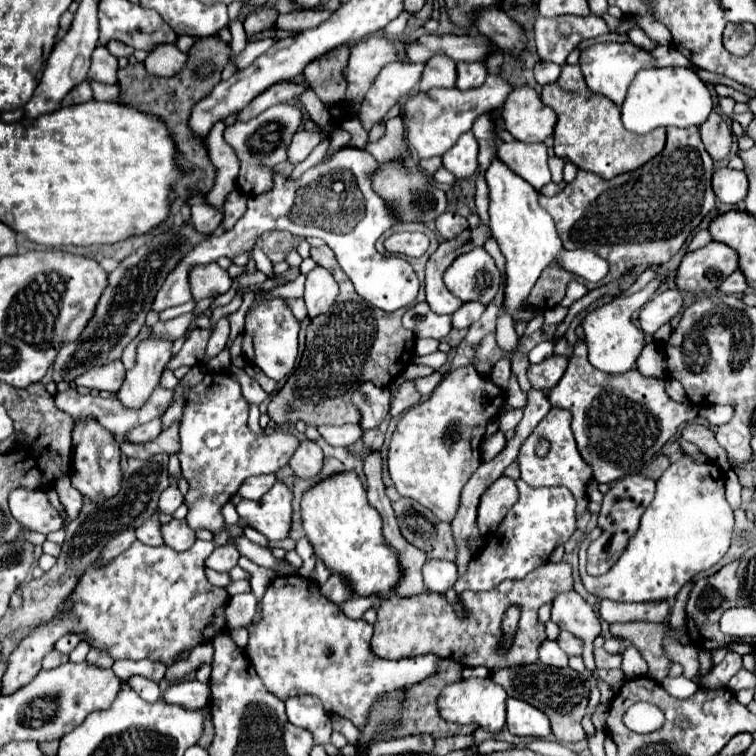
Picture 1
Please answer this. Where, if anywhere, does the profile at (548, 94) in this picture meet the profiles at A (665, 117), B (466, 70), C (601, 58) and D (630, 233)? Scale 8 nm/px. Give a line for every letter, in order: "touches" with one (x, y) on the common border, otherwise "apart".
A: touches (633, 132)
B: apart
C: touches (595, 92)
D: touches (627, 172)

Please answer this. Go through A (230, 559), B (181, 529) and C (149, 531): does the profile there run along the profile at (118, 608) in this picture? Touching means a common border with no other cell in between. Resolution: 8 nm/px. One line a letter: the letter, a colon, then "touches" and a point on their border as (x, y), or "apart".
A: touches (208, 557)
B: touches (181, 550)
C: touches (149, 544)

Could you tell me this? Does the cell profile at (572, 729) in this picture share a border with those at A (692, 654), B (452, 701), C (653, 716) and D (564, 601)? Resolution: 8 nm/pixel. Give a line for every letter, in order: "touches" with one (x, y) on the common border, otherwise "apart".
A: apart
B: touches (499, 685)
C: apart
D: touches (587, 678)

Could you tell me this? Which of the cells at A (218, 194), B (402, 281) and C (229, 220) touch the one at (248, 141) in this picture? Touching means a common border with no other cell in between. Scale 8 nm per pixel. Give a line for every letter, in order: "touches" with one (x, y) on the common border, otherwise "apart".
A: touches (236, 156)
B: touches (266, 189)
C: touches (243, 192)

